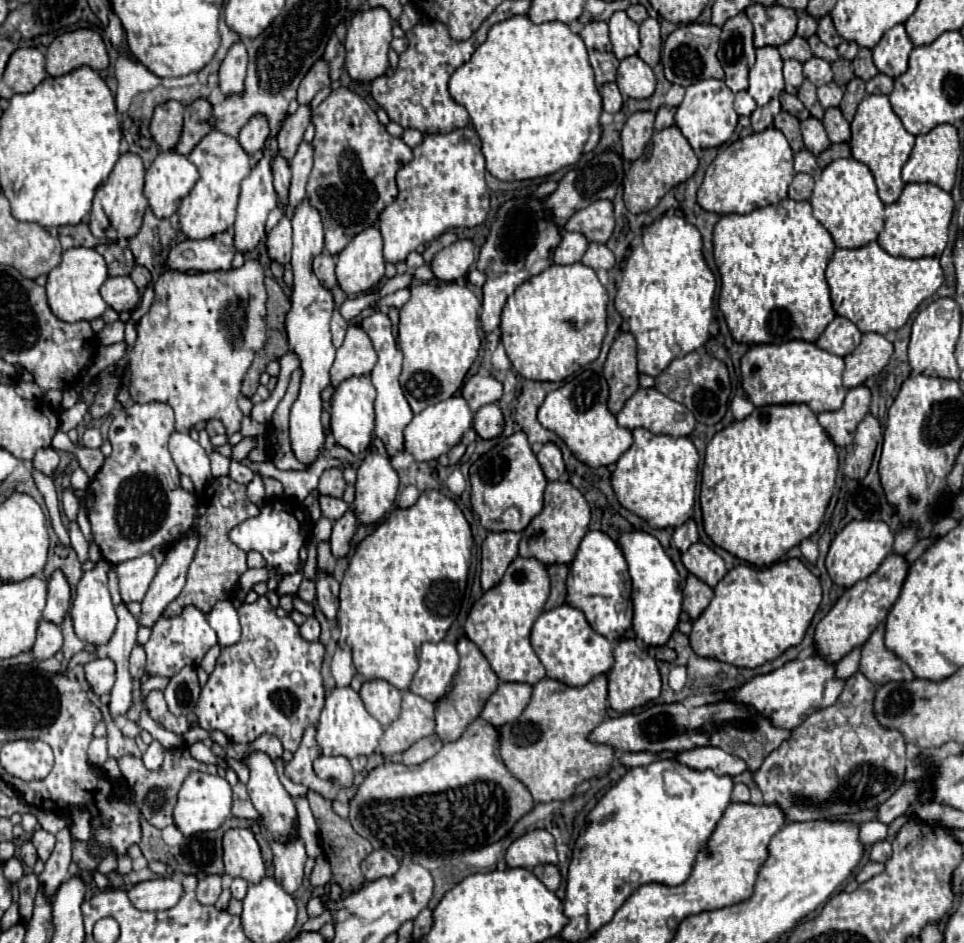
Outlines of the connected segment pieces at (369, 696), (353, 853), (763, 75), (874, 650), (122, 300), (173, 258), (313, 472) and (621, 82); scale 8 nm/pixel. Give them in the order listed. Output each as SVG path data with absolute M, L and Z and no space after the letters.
M370 680L360 688L360 698L372 718L376 718L382 726L388 726L398 718L402 692L388 684L386 680Z
M308 792L308 802L310 802L310 808L312 808L312 814L316 818L316 824L318 824L318 830L320 830L320 842L322 842L322 850L324 850L324 856L328 858L330 862L330 868L332 868L332 882L340 884L340 888L348 894L348 892L354 892L354 890L360 890L362 884L364 884L364 876L360 872L360 862L362 858L366 858L366 854L370 854L372 846L370 842L366 842L362 836L358 836L350 822L340 818L338 814L332 812L332 802L322 798L320 794L314 794L314 792Z
M764 46L756 50L756 64L750 68L750 86L748 94L756 100L758 106L768 104L772 98L778 98L784 90L782 78L782 58L774 46Z
M880 624L868 642L862 646L860 658L860 672L874 684L882 686L894 680L912 680L914 674L906 666L906 662L898 660L892 652L884 646L884 624Z
M114 276L114 278L108 278L102 288L100 288L100 294L104 298L104 302L114 308L116 312L124 312L124 310L132 310L138 306L138 300L140 300L140 294L138 294L138 288L134 286L134 282L128 278L128 276Z
M222 232L220 236L212 236L206 240L184 240L176 244L166 260L168 270L230 270L232 258L236 254L234 240L230 232Z
M318 458L318 462L310 464L306 470L296 470L296 472L282 472L278 470L272 462L262 462L262 464L252 464L248 460L242 460L248 466L252 466L256 472L260 472L262 476L272 476L276 480L282 482L284 486L284 496L302 502L316 486L318 486L318 478L326 468L334 468L334 466L342 466L342 460L336 458Z
M638 56L624 58L618 68L616 84L624 98L650 98L656 88L656 78L652 68Z

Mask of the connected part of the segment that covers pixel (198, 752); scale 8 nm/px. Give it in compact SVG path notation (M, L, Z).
M202 742L192 744L188 750L190 750L190 754L192 754L196 760L200 760L200 762L208 762L208 764L220 764L220 766L224 766L224 768L226 768L226 764L224 764L220 758L216 758L216 756L212 754L212 750L210 750L208 746L204 746Z

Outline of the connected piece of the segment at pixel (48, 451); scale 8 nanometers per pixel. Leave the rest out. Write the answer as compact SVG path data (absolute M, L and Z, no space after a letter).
M42 448L42 450L38 450L36 456L34 456L34 460L32 460L32 466L36 470L40 470L42 474L52 476L52 472L58 466L58 452L54 448Z

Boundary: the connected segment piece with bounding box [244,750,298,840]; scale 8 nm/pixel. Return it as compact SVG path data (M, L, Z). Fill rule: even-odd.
M254 750L254 752L248 752L248 754L244 756L244 764L246 764L248 770L250 770L250 780L248 780L248 784L246 784L248 794L250 794L250 798L252 798L252 804L254 804L256 810L260 812L262 822L264 822L266 828L270 830L272 838L276 838L276 840L286 840L290 834L296 834L298 828L296 828L294 820L296 820L298 814L296 814L296 808L294 808L294 804L292 804L290 794L284 790L282 782L278 780L278 774L276 774L276 768L274 768L272 760L266 758L266 754Z

